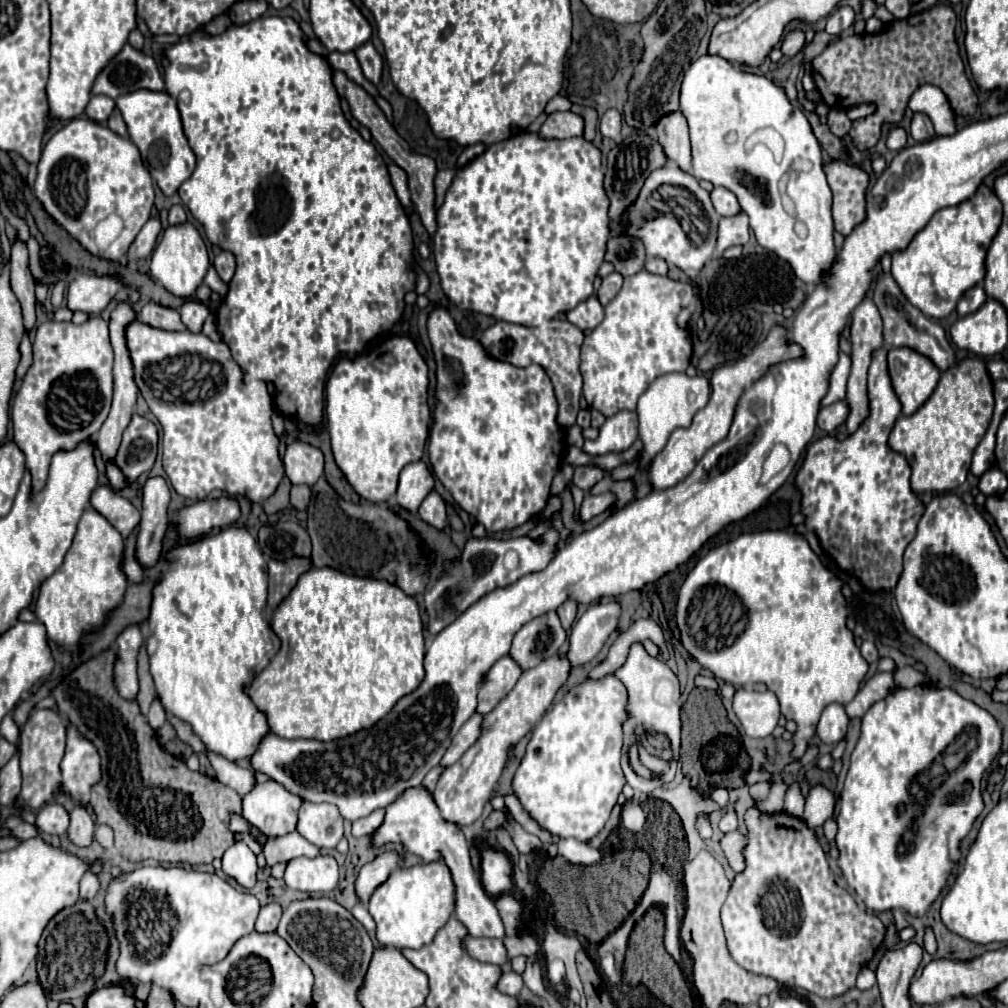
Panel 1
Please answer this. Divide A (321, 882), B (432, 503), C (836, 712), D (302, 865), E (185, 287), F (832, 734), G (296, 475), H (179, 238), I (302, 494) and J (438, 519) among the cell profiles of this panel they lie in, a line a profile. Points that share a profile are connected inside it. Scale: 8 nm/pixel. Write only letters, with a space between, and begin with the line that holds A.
A D
B J
C F
E H
G
I

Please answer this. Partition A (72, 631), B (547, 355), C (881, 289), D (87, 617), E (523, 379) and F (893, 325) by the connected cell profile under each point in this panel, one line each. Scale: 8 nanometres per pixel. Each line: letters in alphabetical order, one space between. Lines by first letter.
A D
B
C F
E

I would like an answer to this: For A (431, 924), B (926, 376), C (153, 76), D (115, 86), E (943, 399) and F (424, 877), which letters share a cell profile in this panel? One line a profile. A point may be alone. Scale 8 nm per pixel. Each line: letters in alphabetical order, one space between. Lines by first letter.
A F
B
C D
E

